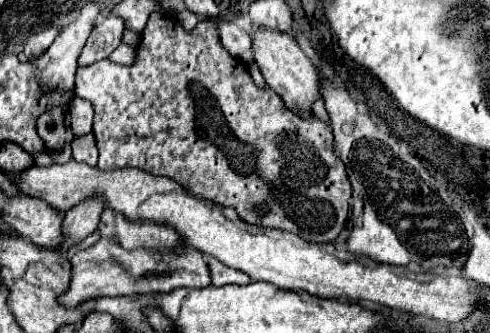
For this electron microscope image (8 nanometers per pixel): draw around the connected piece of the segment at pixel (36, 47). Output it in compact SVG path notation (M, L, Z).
M50 27L50 29L46 29L46 31L38 33L38 35L32 35L32 37L26 41L24 55L26 55L28 59L40 57L40 55L52 45L52 41L56 39L56 35L58 35L58 29L54 29L54 27Z

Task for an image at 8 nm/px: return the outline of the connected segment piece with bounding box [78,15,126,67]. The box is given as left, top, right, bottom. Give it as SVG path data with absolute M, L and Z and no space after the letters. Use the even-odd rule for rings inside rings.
M108 15L100 19L80 53L78 66L88 67L96 61L106 59L118 47L116 43L122 43L124 31L126 31L126 23L118 15Z

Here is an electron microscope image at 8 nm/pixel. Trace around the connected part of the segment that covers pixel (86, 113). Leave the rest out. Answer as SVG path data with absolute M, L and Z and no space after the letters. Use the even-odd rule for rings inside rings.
M74 95L70 103L70 115L72 115L72 131L74 135L86 135L92 131L92 105L88 105L84 99Z

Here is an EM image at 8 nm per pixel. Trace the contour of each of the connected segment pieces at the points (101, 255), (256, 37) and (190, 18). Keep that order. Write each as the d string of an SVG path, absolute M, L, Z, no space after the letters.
M102 237L96 245L78 251L72 257L70 287L60 293L58 303L62 307L76 307L98 297L118 297L136 293L170 293L180 287L208 287L210 273L204 255L192 247L184 253L158 253L148 249L124 251L116 241Z
M262 27L262 29L254 29L250 37L252 37L254 59L260 65L266 83L284 99L288 109L306 117L308 111L312 111L312 103L320 97L320 85L318 85L320 73L314 67L314 63L304 55L296 39L288 33L268 31L268 27Z
M184 10L178 14L178 21L180 21L180 24L187 32L190 32L198 24L199 19L196 14L188 10Z

